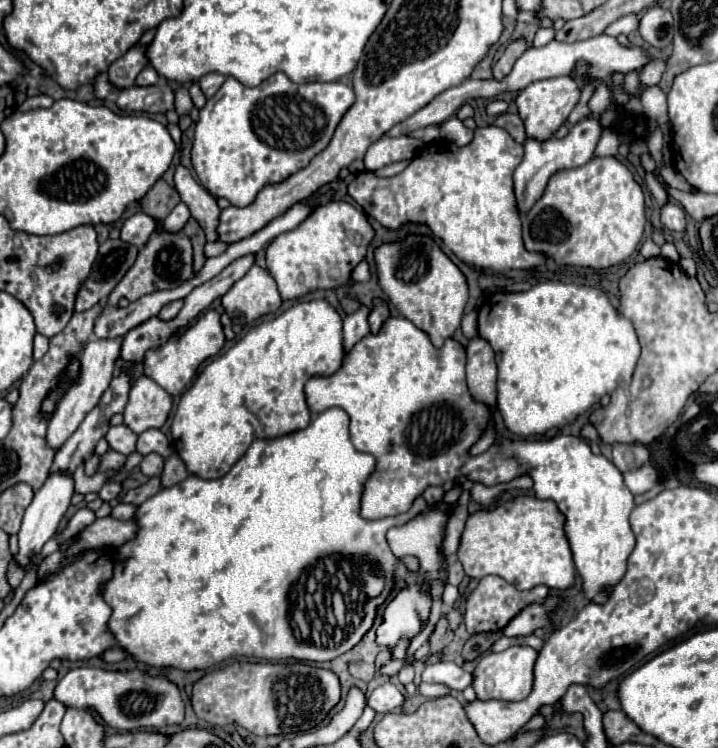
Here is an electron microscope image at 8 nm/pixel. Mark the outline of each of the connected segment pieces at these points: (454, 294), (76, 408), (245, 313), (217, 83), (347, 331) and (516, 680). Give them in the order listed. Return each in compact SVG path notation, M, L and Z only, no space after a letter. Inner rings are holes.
M409 234L403 242L391 242L377 248L375 260L379 284L389 302L395 304L399 312L419 330L429 334L435 348L441 348L447 338L453 338L467 304L467 282L433 238Z
M109 338L109 340L89 340L83 348L83 356L81 356L81 378L77 380L77 384L73 384L65 396L61 398L61 402L57 404L51 420L49 420L49 428L47 428L47 446L57 450L65 444L65 440L77 430L77 426L81 424L81 420L97 406L97 402L101 400L103 392L109 388L109 382L113 378L113 366L115 360L119 358L119 350L121 350L121 338Z
M257 264L221 300L233 324L251 324L265 314L277 312L283 304L273 276Z
M213 72L213 74L205 74L205 76L199 80L199 86L201 86L203 94L205 94L207 98L211 98L213 94L217 94L217 90L223 86L223 82L225 82L225 76Z
M361 306L355 314L345 316L345 320L343 320L343 348L345 348L345 352L349 352L361 338L365 338L365 334L369 334L367 314L369 314L369 308Z
M511 646L503 652L487 652L477 662L473 672L473 688L477 698L481 700L505 700L505 702L519 702L529 696L533 688L533 662L537 658L537 650L529 646Z

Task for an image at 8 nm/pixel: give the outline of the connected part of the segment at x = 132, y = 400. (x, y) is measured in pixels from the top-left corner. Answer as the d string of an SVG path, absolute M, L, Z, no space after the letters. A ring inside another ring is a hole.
M141 376L129 392L129 402L123 412L125 424L135 434L161 428L171 412L171 404L171 396L159 384L147 376Z

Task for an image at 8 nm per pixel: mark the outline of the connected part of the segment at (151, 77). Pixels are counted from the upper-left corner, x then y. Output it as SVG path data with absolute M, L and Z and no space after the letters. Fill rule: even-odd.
M145 66L137 76L137 86L151 86L159 80L159 74L153 70L153 66Z

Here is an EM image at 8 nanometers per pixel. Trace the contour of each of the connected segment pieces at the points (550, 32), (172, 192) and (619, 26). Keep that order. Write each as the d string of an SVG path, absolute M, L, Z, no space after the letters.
M539 26L537 34L535 34L535 40L533 40L533 46L545 46L545 44L549 44L553 40L553 36L555 36L555 30L553 28Z
M159 180L141 200L143 212L153 216L159 224L161 220L181 202L177 190L173 186L169 186L165 180Z
M629 14L629 16L623 16L623 18L615 20L613 24L609 24L609 26L605 28L605 34L609 34L609 36L619 36L619 34L631 34L631 32L633 32L633 30L637 28L637 24L639 24L637 16L635 16L635 14Z

